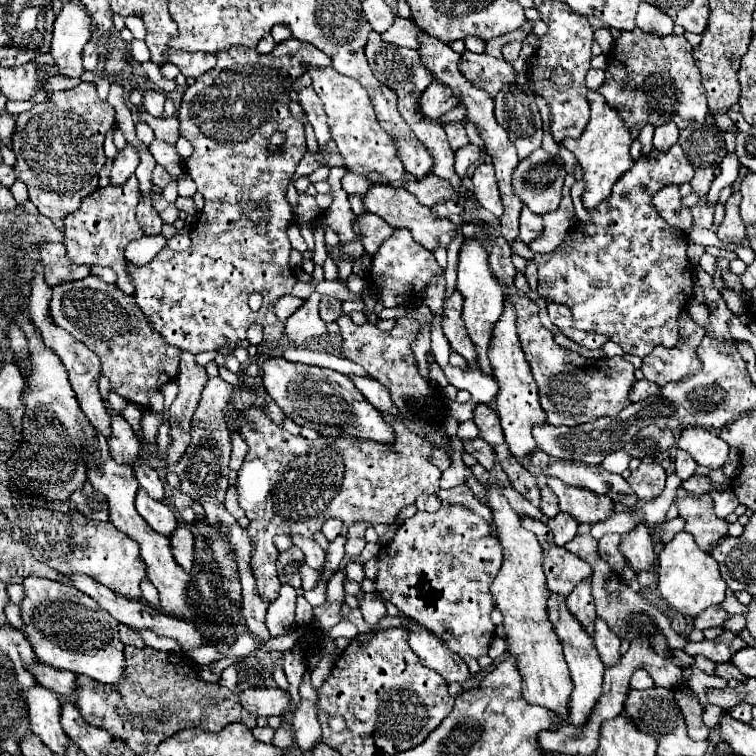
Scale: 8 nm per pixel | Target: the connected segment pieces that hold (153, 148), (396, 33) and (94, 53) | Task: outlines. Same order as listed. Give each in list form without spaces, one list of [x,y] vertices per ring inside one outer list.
[[[154,139],[152,145],[150,145],[150,153],[156,159],[156,163],[160,163],[172,177],[180,177],[186,171],[184,159],[178,155],[174,145],[160,141],[160,139]]]
[[[396,17],[394,25],[382,35],[384,41],[400,45],[400,47],[408,47],[408,49],[420,49],[420,35],[422,29],[412,21],[412,19],[400,19]]]
[[[94,41],[86,43],[82,59],[84,59],[84,69],[86,71],[96,71],[98,69],[98,45]]]

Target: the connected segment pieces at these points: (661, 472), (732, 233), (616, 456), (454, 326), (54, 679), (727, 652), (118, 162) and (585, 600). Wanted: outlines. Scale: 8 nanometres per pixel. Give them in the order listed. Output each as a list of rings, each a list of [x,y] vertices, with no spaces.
[[[642,463],[628,477],[630,487],[638,493],[640,499],[652,500],[657,498],[665,488],[665,470],[658,463]]]
[[[734,191],[732,197],[726,201],[726,219],[724,223],[718,227],[718,239],[722,241],[730,241],[730,243],[740,243],[746,237],[746,229],[742,225],[742,217],[740,217],[740,191]]]
[[[620,449],[620,451],[614,451],[614,453],[606,455],[606,459],[600,465],[604,469],[610,469],[612,473],[624,473],[628,469],[628,463],[630,463],[630,457]]]
[[[454,291],[454,295],[444,305],[442,329],[444,329],[444,335],[448,337],[452,349],[458,351],[468,363],[474,363],[478,359],[478,353],[476,353],[476,347],[470,341],[470,335],[464,327],[462,307],[464,307],[464,297],[460,295],[460,291]]]
[[[32,663],[28,667],[28,671],[36,677],[38,683],[42,683],[44,687],[48,687],[54,693],[60,695],[70,695],[74,691],[74,681],[76,675],[70,671],[62,671],[62,669],[54,669],[50,665],[42,665],[42,663]]]
[[[724,631],[720,637],[716,637],[714,641],[708,641],[704,639],[702,643],[688,643],[684,647],[684,651],[688,655],[706,655],[708,659],[712,659],[714,663],[722,663],[722,661],[730,661],[732,655],[738,651],[738,649],[744,649],[744,647],[750,647],[738,633],[732,633],[732,631]]]
[[[126,143],[124,149],[120,149],[118,157],[114,159],[114,167],[112,167],[112,173],[110,173],[110,183],[112,185],[122,185],[134,173],[138,163],[140,163],[138,149],[132,147],[130,143]]]
[[[584,579],[566,597],[566,605],[570,607],[570,613],[574,613],[574,617],[584,625],[588,635],[592,635],[592,615],[596,615],[594,599],[590,591],[592,591],[592,583],[590,579]]]

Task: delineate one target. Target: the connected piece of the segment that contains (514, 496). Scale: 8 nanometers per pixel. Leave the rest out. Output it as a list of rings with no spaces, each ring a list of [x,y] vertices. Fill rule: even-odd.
[[[506,487],[506,489],[502,489],[502,491],[504,491],[508,503],[510,503],[518,513],[520,513],[520,517],[530,517],[530,519],[536,519],[536,521],[548,523],[548,519],[544,519],[544,515],[540,513],[540,509],[534,507],[528,499],[524,499],[518,491],[514,491],[512,487]]]

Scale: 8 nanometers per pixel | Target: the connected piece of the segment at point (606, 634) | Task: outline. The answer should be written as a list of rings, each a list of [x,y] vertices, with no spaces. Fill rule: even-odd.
[[[596,617],[596,631],[594,631],[594,643],[600,653],[600,659],[604,667],[614,667],[620,661],[620,639],[608,629],[606,621]]]

